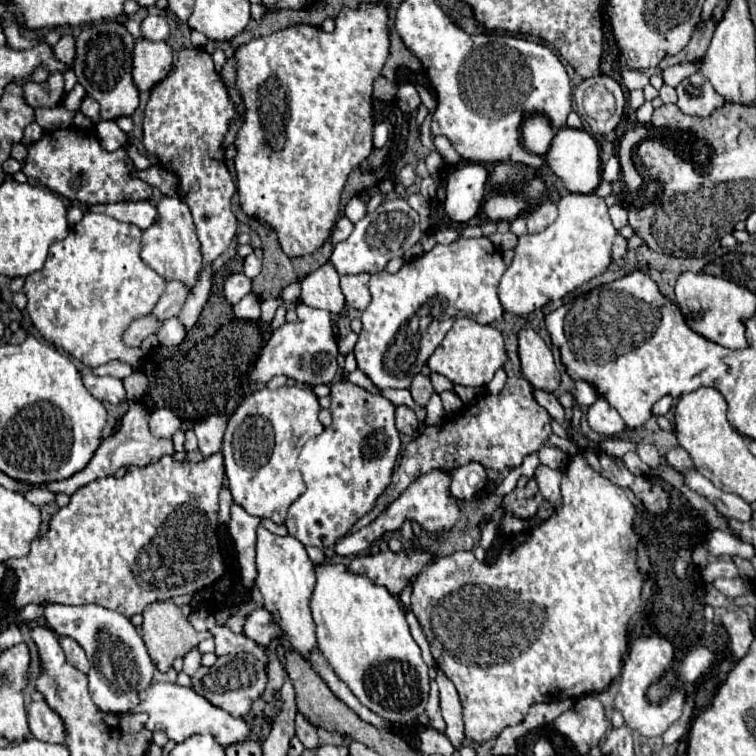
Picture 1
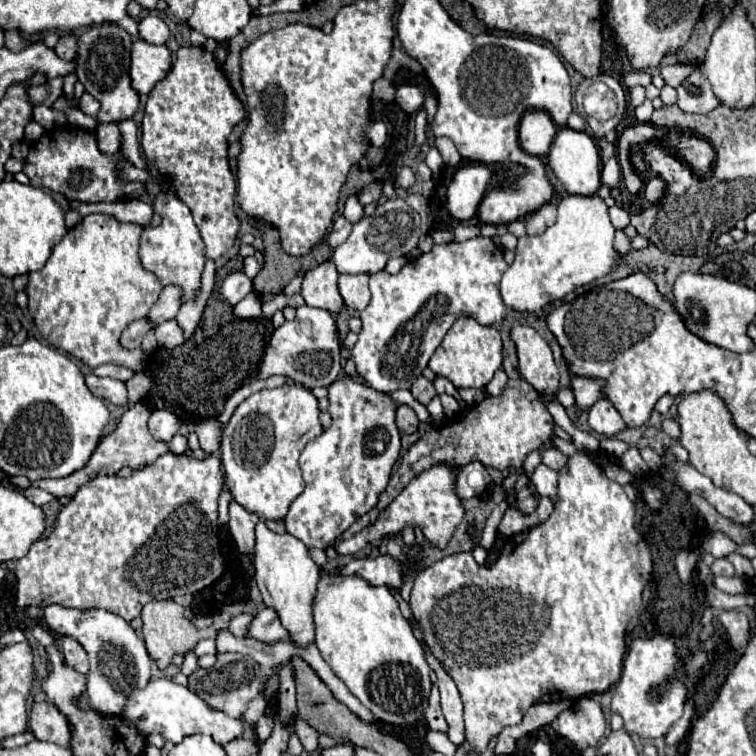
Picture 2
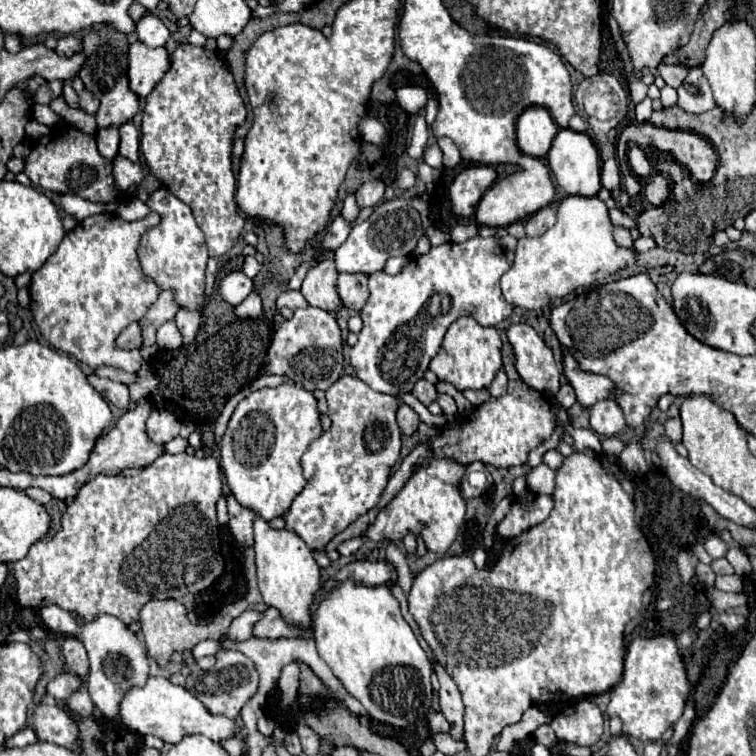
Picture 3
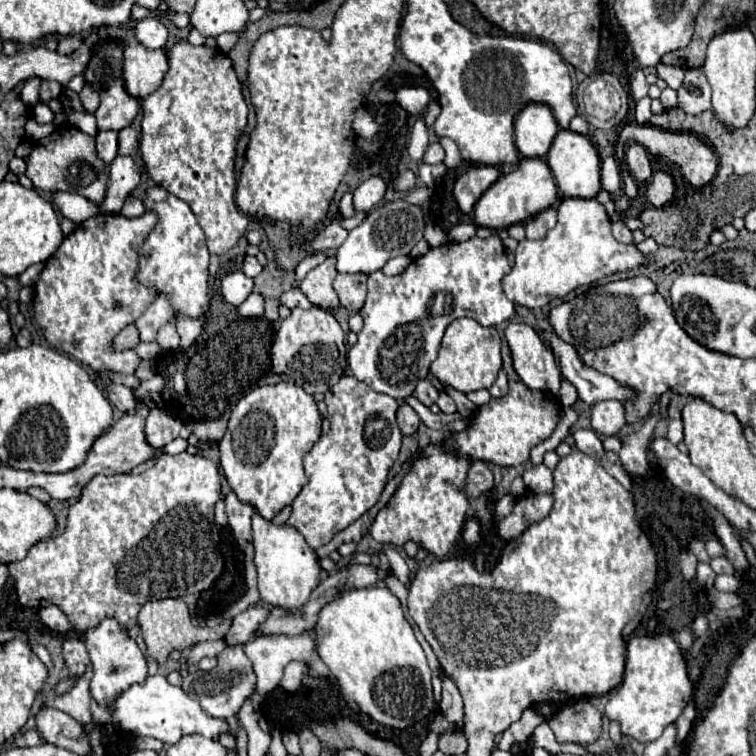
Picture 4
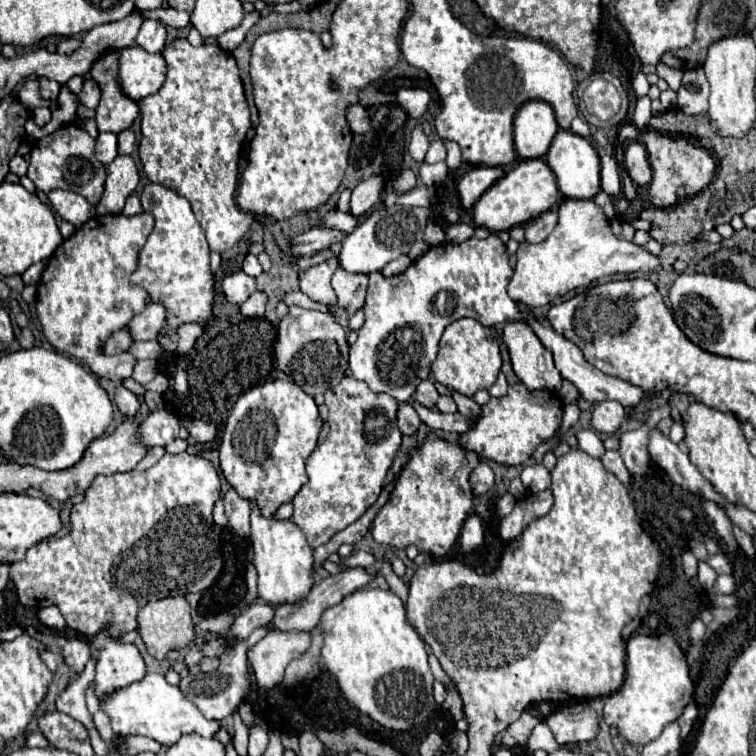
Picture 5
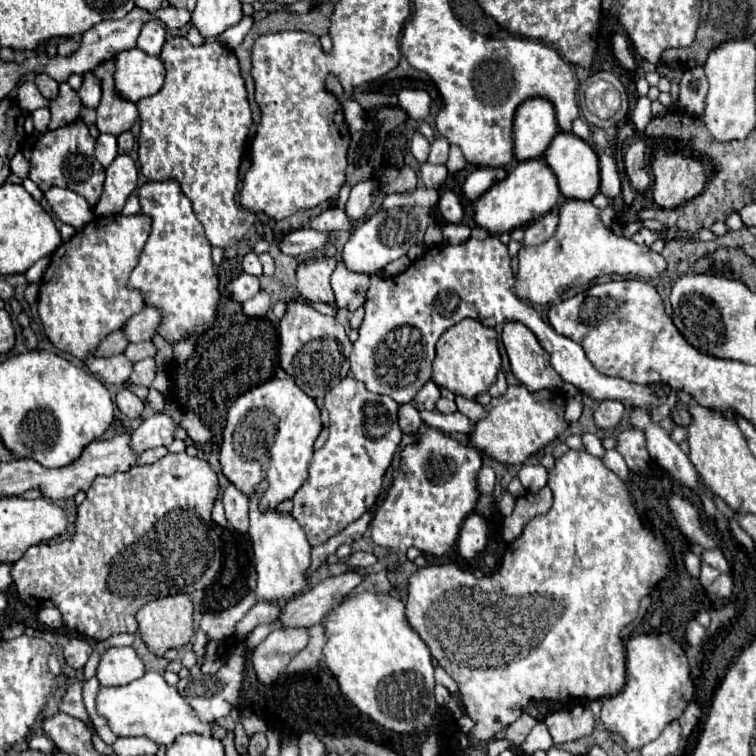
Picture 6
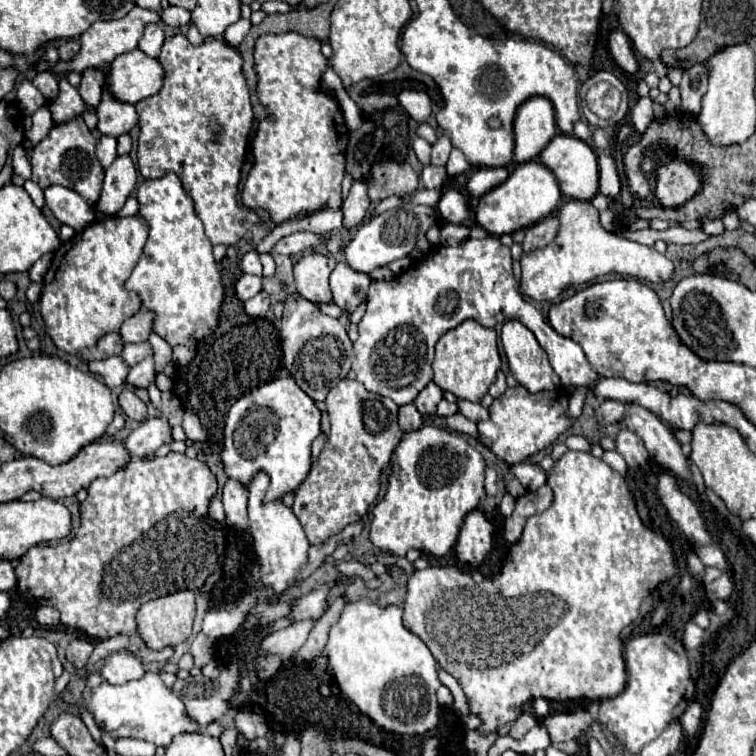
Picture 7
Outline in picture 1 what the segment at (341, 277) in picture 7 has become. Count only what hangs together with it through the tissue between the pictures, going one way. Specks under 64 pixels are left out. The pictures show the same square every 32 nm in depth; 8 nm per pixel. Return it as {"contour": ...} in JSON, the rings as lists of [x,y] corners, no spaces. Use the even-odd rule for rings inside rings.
{"contour":[[[360,272],[354,276],[342,276],[340,278],[340,288],[346,296],[346,304],[358,310],[364,310],[370,302],[370,292],[368,292],[368,272]]]}

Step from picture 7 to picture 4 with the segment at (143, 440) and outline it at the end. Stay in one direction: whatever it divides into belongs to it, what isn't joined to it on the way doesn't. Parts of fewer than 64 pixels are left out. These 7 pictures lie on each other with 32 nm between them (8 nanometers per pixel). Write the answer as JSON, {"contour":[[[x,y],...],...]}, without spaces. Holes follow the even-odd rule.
{"contour":[[[152,410],[148,420],[146,420],[146,440],[156,446],[162,448],[168,442],[172,442],[174,438],[178,438],[178,432],[182,428],[182,422],[178,418],[174,418],[170,412],[166,410]]]}

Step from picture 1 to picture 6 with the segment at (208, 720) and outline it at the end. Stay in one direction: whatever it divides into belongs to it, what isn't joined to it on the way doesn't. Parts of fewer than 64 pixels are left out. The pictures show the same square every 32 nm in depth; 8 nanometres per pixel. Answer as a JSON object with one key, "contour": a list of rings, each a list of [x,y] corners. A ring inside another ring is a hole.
{"contour":[[[146,672],[140,680],[118,688],[102,688],[96,696],[98,714],[102,714],[116,736],[146,736],[156,744],[170,746],[180,734],[196,732],[202,736],[212,736],[214,724],[200,722],[196,712],[180,696],[176,686],[168,686],[162,674]]]}

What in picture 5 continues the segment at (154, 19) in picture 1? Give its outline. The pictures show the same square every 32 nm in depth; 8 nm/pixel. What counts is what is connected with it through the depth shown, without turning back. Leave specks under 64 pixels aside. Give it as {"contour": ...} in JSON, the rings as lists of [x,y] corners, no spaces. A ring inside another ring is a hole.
{"contour":[[[144,20],[140,32],[136,36],[136,44],[140,44],[148,52],[160,52],[166,44],[166,28],[160,20]]]}

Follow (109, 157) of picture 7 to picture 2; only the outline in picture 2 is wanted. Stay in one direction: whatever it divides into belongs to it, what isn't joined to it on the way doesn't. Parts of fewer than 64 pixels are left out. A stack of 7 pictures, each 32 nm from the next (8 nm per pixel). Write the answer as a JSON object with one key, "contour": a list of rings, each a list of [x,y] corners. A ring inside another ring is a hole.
{"contour":[[[114,122],[108,124],[98,124],[96,128],[96,138],[98,138],[98,146],[104,154],[114,154],[120,150],[122,144],[122,134],[118,130],[118,126]]]}

